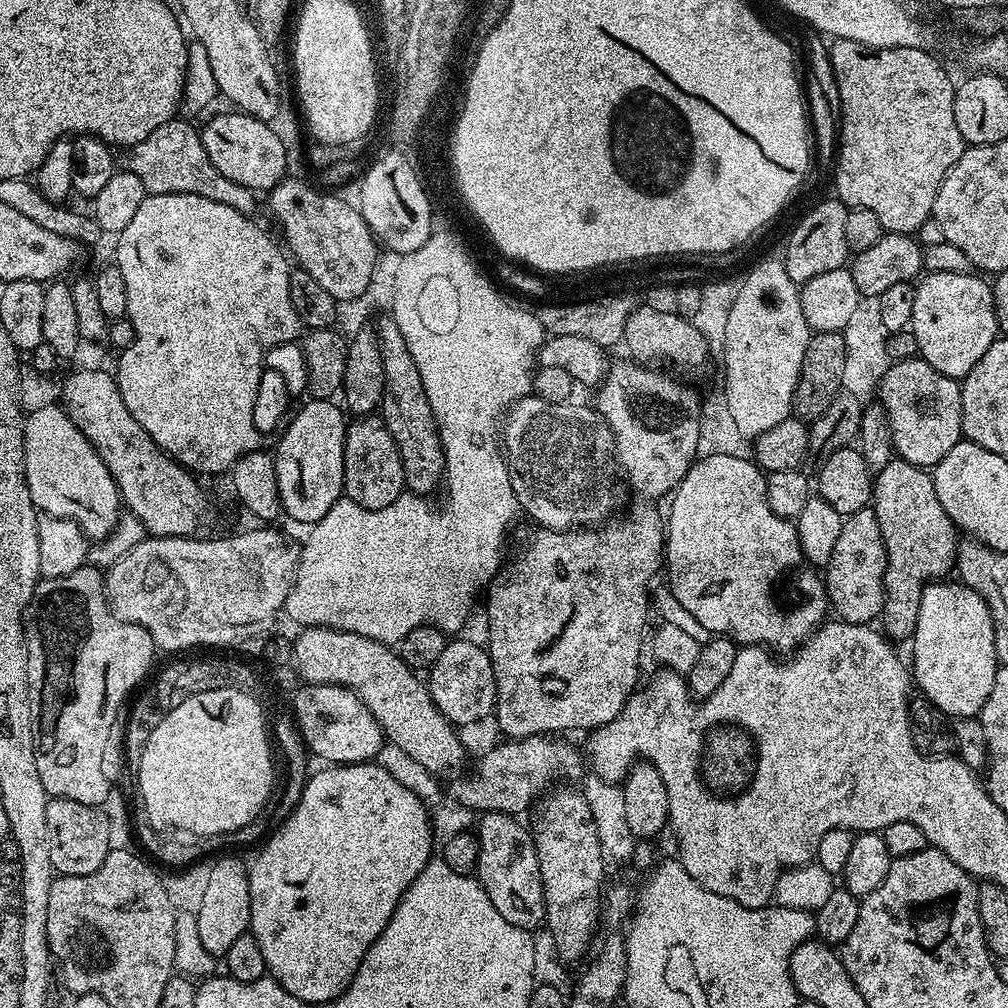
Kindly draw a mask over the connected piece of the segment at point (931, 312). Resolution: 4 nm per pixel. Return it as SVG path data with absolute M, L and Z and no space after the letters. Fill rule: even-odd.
M930 272L915 285L910 331L916 339L919 359L952 380L963 381L964 376L974 370L974 362L978 362L998 338L992 284L983 279L987 280L972 272Z

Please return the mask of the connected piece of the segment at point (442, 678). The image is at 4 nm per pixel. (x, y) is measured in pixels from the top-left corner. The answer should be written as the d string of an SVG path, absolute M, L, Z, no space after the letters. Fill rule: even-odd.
M452 638L445 643L438 662L434 662L426 676L432 701L453 726L476 724L496 711L496 679L487 647L479 648L472 640L460 639L464 638Z

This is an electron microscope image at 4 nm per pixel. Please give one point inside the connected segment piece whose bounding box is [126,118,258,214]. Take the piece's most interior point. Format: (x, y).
(173, 161)

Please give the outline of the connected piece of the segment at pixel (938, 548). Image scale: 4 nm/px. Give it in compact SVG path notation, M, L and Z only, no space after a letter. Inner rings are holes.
M893 458L881 472L875 473L872 481L870 507L872 513L878 518L878 526L882 530L882 542L886 546L884 611L882 613L884 628L882 627L882 632L885 637L891 638L893 641L907 641L916 633L918 610L922 606L924 589L933 582L943 581L947 577L944 575L953 571L956 563L958 529L950 518L950 514L946 514L946 510L942 510L942 502L938 502L938 493L934 490L931 471L899 458Z

